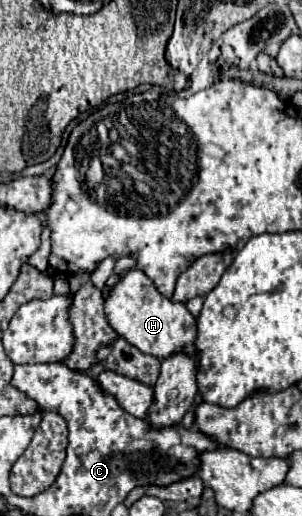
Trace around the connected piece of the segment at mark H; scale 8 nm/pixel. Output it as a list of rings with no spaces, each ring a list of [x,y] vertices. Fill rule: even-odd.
[[[132,267],[120,275],[120,281],[112,285],[110,293],[104,299],[104,313],[114,331],[146,355],[154,355],[158,359],[170,357],[180,351],[186,351],[192,357],[196,355],[194,317],[190,315],[184,303],[172,303],[170,299],[162,297],[154,283],[140,269]]]

